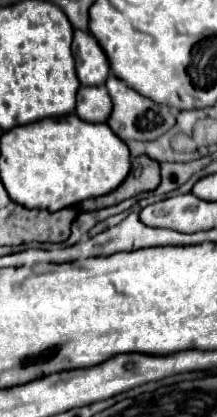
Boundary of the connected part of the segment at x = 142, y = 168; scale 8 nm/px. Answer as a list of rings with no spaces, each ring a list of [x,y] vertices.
[[[136,156],[132,160],[132,170],[130,170],[128,178],[116,190],[104,194],[104,196],[98,196],[98,198],[84,200],[80,204],[80,210],[100,210],[100,208],[114,206],[140,192],[156,190],[158,184],[160,184],[160,164],[156,160],[152,160],[150,156]]]

